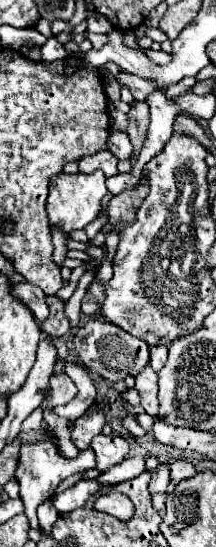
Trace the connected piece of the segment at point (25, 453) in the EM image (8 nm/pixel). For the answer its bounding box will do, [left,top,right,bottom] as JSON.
[16,441,96,529]

